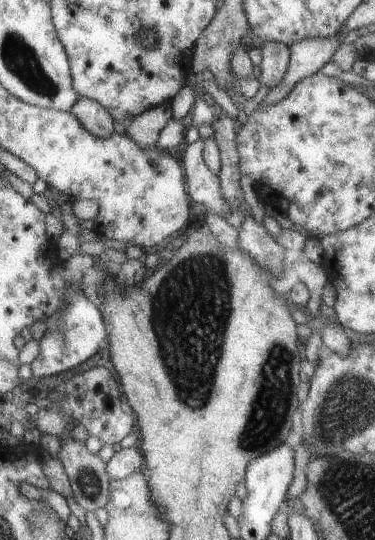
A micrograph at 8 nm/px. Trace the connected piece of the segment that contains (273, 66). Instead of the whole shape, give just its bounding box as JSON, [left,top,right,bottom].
[261,41,291,89]

